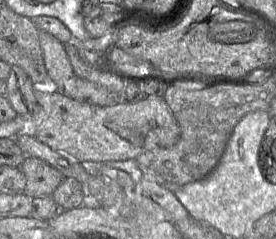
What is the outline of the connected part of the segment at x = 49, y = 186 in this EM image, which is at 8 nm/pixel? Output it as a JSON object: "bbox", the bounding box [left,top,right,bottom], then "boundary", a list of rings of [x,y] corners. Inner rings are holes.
{"bbox":[20,157,64,198],"boundary":[[[26,157],[20,166],[26,177],[24,194],[30,198],[52,196],[64,176],[44,161]]]}

